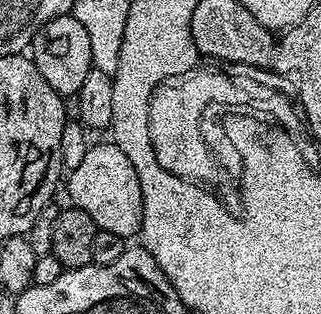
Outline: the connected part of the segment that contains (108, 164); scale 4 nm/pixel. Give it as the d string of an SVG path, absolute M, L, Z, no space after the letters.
M112 141L92 146L80 159L70 177L67 176L71 204L88 215L99 230L115 233L125 239L141 232L143 221L143 193L140 179L132 161Z

